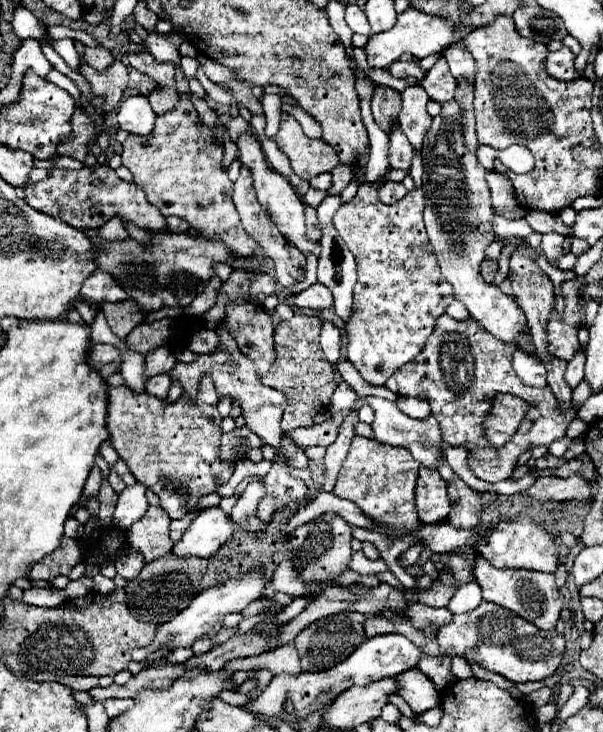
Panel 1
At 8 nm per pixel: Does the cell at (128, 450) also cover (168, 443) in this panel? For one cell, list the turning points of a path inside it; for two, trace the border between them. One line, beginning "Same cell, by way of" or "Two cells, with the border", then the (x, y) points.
Same cell, by way of (148, 440)

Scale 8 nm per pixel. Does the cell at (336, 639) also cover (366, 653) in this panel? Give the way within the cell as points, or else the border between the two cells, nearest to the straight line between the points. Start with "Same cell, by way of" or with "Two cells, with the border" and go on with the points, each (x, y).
Two cells, with the border (302, 672), (320, 672), (335, 667), (337, 664), (340, 664), (342, 663), (342, 661), (345, 661), (365, 641), (366, 638)

